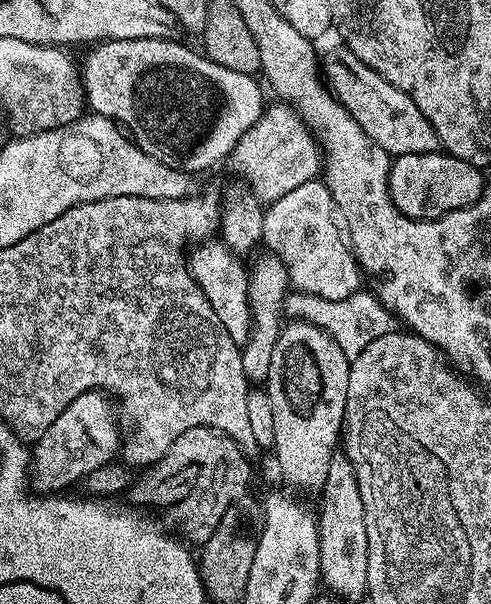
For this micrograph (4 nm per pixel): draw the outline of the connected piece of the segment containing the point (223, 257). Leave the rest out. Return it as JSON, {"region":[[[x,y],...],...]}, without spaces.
{"region":[[[212,239],[198,244],[187,257],[187,266],[193,280],[203,289],[204,296],[211,304],[215,317],[223,324],[231,339],[238,345],[249,340],[252,331],[252,317],[248,299],[248,270],[243,263],[235,257],[227,246],[220,240]]]}

